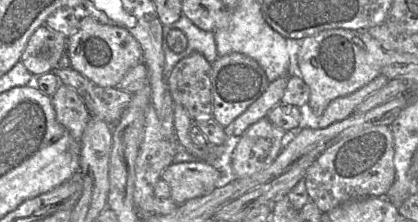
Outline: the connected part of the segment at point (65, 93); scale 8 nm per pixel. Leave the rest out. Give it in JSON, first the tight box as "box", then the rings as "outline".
{"box":[52,84,91,141],"outline":[[[60,84],[52,95],[52,103],[58,122],[75,140],[80,141],[91,117],[81,97],[73,88]]]}

